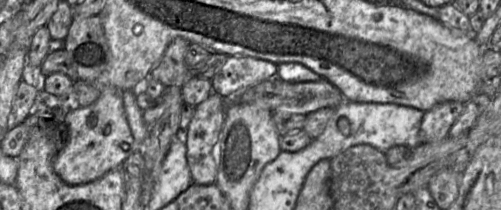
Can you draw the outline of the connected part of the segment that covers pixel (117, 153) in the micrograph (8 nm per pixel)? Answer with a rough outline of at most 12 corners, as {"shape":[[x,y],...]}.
{"shape":[[121,89],[65,116],[53,168],[68,185],[120,168],[137,148]]}

